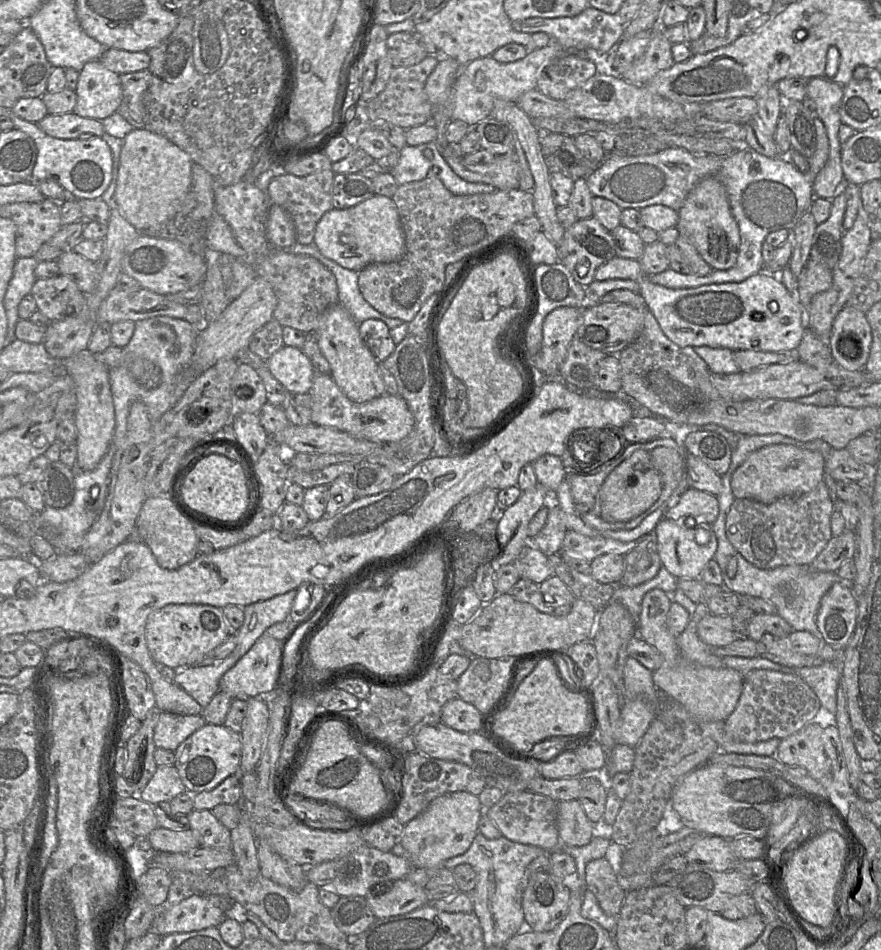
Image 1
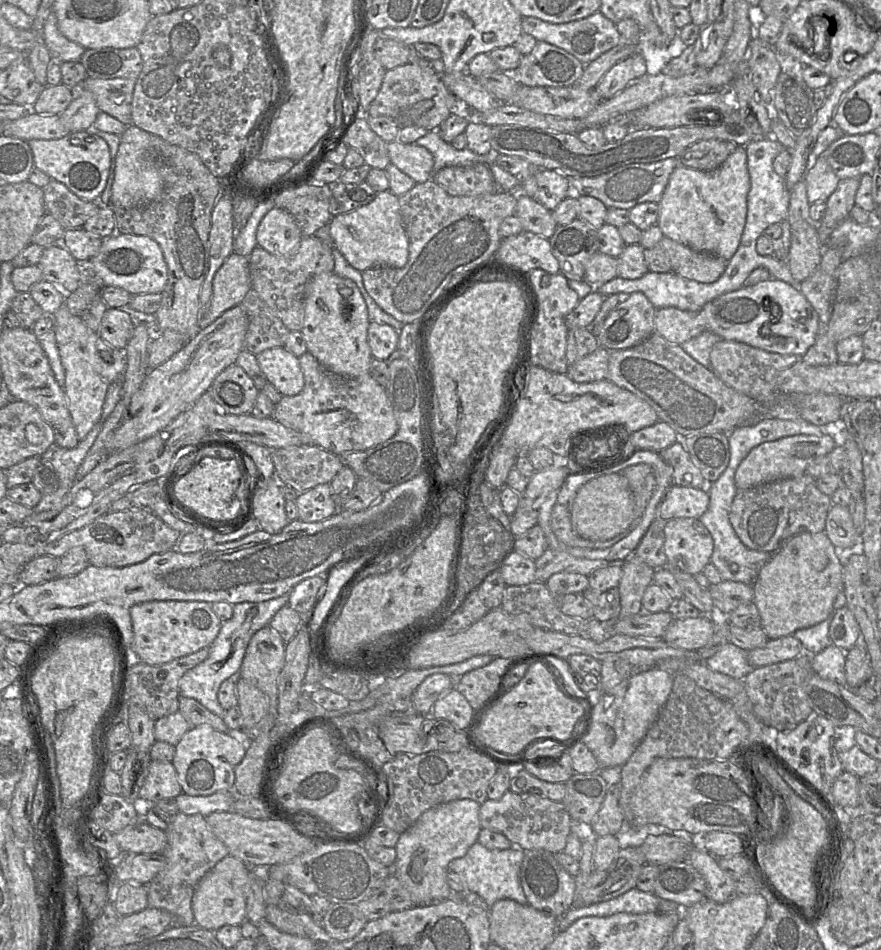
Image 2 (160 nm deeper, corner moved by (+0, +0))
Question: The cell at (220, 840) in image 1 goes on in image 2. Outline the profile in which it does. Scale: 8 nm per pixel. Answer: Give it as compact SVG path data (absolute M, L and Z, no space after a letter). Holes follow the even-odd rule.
M178 812L171 816L171 822L165 830L167 844L161 854L165 858L165 867L147 884L148 907L163 909L175 918L175 924L191 926L195 923L192 911L192 897L198 882L220 860L229 855L225 844L210 830L206 817Z

